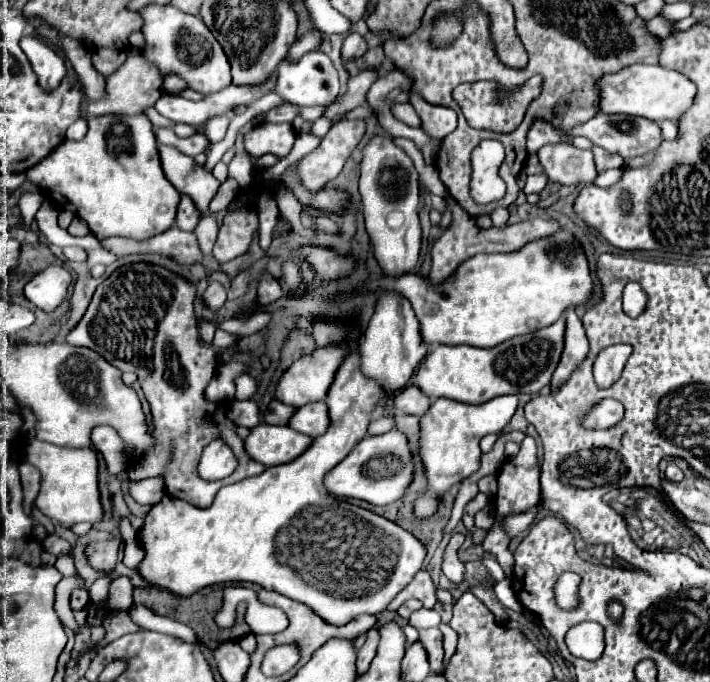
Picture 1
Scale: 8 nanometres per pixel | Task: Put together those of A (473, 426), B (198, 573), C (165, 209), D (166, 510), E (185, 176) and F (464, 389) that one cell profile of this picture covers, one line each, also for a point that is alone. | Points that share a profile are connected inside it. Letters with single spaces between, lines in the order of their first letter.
A
B D
C
E
F

